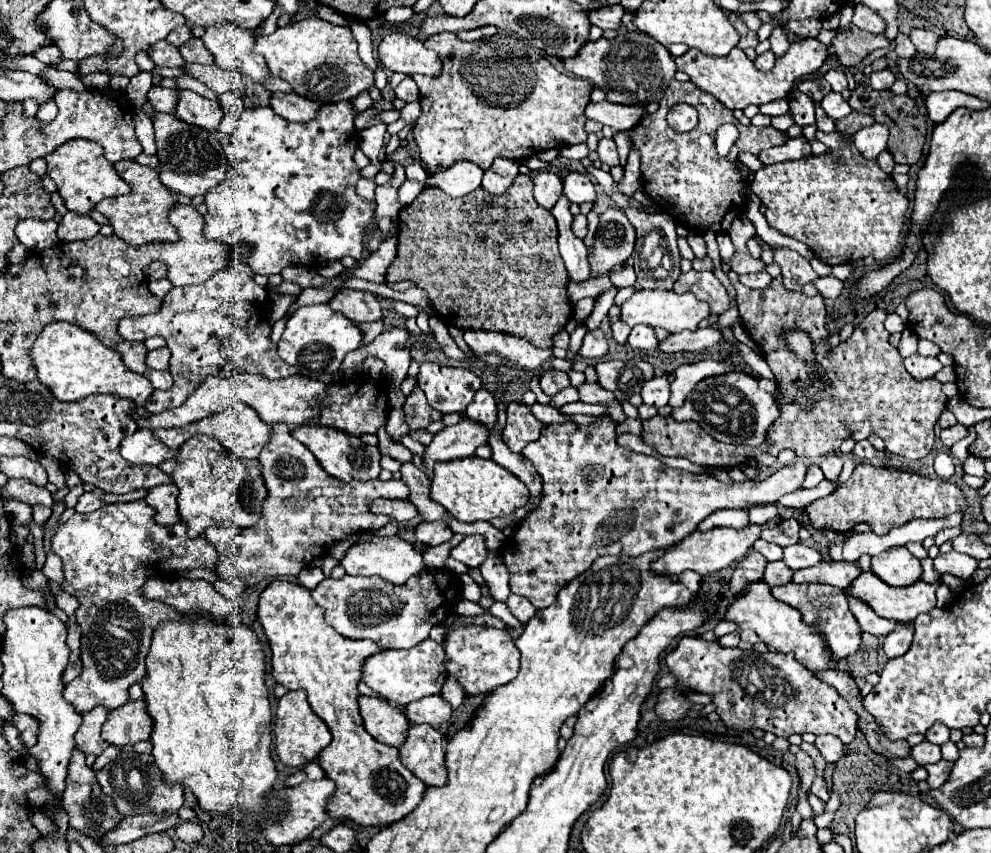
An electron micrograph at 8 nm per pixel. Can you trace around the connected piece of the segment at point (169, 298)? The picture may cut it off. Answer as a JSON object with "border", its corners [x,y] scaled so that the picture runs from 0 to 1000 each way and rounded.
{"border":[[[235,292],[233,306],[221,320],[217,320],[217,325],[213,325],[209,332],[197,334],[197,336],[175,336],[164,348],[164,358],[162,358],[160,367],[144,369],[144,372],[126,372],[120,376],[118,386],[120,386],[120,393],[128,400],[146,400],[156,393],[160,393],[169,400],[169,407],[173,409],[173,430],[175,430],[175,444],[177,444],[177,454],[179,454],[179,475],[183,475],[191,465],[193,456],[197,456],[197,451],[201,451],[201,447],[205,447],[205,442],[209,442],[209,440],[227,442],[235,433],[259,437],[269,444],[302,440],[302,433],[290,428],[280,416],[280,404],[273,402],[273,397],[271,397],[275,381],[267,379],[267,383],[265,383],[265,379],[263,379],[261,360],[263,360],[265,351],[269,351],[269,339],[265,341],[265,336],[255,329],[253,315],[249,315],[249,311],[245,311],[245,306],[243,306],[243,294]]]}

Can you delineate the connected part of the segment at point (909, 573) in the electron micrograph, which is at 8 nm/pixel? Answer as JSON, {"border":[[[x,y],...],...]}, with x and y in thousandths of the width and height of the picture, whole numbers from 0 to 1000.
{"border":[[[899,641],[879,655],[879,669],[899,688],[915,688],[929,679],[929,658],[913,641]]]}

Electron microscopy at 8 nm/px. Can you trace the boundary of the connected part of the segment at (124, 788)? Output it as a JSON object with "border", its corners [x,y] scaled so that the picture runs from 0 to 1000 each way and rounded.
{"border":[[[122,878],[120,887],[98,904],[98,916],[110,934],[114,934],[122,955],[142,955],[142,953],[164,953],[164,951],[179,951],[185,946],[185,923],[169,920],[164,906],[156,899],[152,885],[140,885],[134,878]]]}

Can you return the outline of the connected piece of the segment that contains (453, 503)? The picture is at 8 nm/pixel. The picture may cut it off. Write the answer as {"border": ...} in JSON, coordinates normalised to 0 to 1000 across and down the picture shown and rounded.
{"border":[[[477,533],[439,543],[435,585],[447,592],[463,611],[495,611],[497,606],[512,606],[522,594],[528,594],[534,587],[534,578],[518,555],[502,545],[497,538],[483,538]]]}

